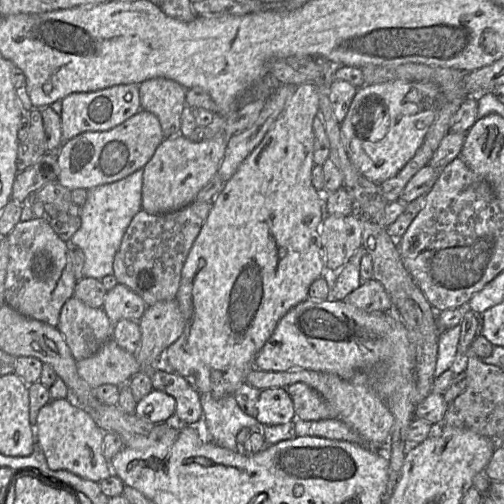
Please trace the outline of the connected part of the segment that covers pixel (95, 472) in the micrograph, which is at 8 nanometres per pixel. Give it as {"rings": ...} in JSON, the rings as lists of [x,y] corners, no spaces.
{"rings":[[[72,397],[50,400],[37,416],[38,443],[51,470],[67,470],[99,483],[113,474],[103,455],[104,432]]]}

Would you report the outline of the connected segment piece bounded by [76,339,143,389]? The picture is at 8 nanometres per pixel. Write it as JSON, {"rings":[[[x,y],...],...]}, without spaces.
{"rings":[[[113,339],[92,356],[77,361],[76,368],[92,389],[104,384],[125,385],[143,371],[134,354],[122,349]]]}

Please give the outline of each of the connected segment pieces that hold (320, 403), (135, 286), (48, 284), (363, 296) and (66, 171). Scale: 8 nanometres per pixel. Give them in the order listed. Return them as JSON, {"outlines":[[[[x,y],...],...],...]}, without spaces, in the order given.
{"outlines":[[[[294,383],[289,385],[286,390],[293,401],[297,419],[316,421],[338,418],[334,407],[307,384]]],[[[198,201],[162,214],[149,214],[141,209],[130,222],[114,257],[113,275],[117,282],[138,294],[147,307],[176,299],[182,268],[210,209],[211,203]]],[[[49,218],[20,221],[7,235],[9,261],[5,279],[5,303],[21,315],[56,327],[60,311],[74,297],[77,280],[74,276],[71,253],[51,228]]],[[[374,279],[361,284],[345,299],[365,312],[392,312],[393,303],[383,285]]],[[[142,108],[118,126],[106,131],[86,131],[67,141],[58,149],[57,182],[70,191],[90,189],[119,181],[144,168],[164,140],[159,119]]]]}

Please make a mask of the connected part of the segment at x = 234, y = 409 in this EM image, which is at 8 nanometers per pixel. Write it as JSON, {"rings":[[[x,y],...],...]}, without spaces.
{"rings":[[[202,393],[200,401],[203,408],[202,430],[205,438],[221,447],[237,450],[238,432],[244,427],[262,425],[255,417],[240,409],[234,395],[216,399],[210,393]]]}

